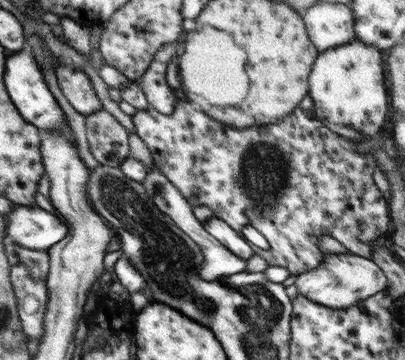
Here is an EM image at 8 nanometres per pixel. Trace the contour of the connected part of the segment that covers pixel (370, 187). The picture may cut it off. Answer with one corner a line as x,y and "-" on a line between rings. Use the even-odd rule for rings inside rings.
310,97
304,98
295,111
284,117
281,121
272,124
261,124
257,127
245,127
243,129
233,128
223,123
217,123
213,121
211,117
207,117
207,114
203,110
193,107
190,102
179,99
176,103
174,112
171,115
162,114
160,111
151,107
143,110
137,110
136,114
132,116
132,121
135,126
137,135
143,140
143,143
150,149
151,155
154,159
154,167
157,167
164,176
176,186
176,188
184,195
188,202
192,206
206,205
214,209
214,217
222,219
230,225
239,235
243,235
243,227
245,225
251,225
255,227
257,231
263,234
263,237
267,239
269,243
269,249
263,254
263,259
267,261
269,266
285,267
289,270
290,276
299,276
305,274
309,269
316,269
321,264
321,249
317,245
317,237
327,235
327,237
333,237
337,239
345,249
347,253
352,255
364,256
365,259
371,259
373,254
373,243
383,231
387,231
387,225
389,225
389,207
387,207
387,201
383,197
383,193
377,189
375,181
373,181
373,171
377,167
376,159
373,159
373,154
359,153
357,151
357,141
350,140
341,134
330,130
317,117
317,111
314,107
314,99
-
229,159
235,159
239,161
239,165
231,165
231,169
227,167
229,165

